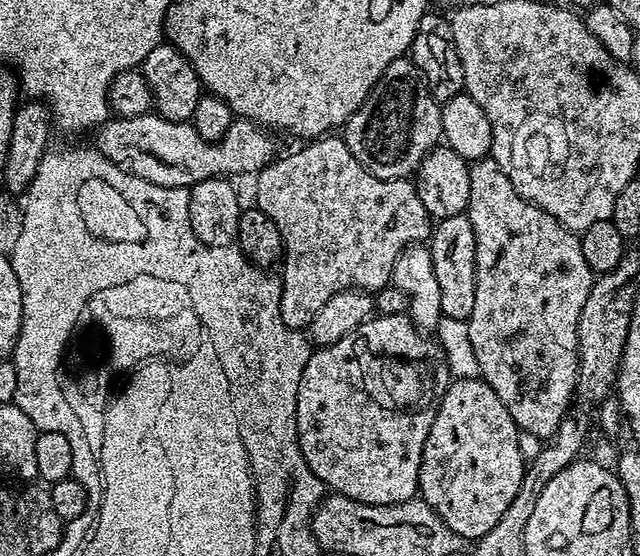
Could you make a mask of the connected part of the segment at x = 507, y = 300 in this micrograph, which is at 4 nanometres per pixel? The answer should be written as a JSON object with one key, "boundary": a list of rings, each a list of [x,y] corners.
{"boundary":[[[491,156],[482,158],[478,162],[469,165],[470,172],[470,200],[468,201],[467,216],[470,224],[474,224],[474,240],[476,241],[476,287],[474,288],[474,312],[468,317],[468,335],[470,344],[474,348],[474,356],[478,360],[480,369],[479,377],[494,388],[498,400],[506,404],[510,416],[516,421],[517,427],[525,434],[532,434],[541,440],[552,437],[552,433],[558,428],[558,424],[569,413],[574,402],[576,392],[576,377],[580,367],[579,358],[579,317],[582,315],[583,304],[590,296],[594,275],[592,269],[586,264],[586,256],[582,256],[580,239],[573,231],[568,230],[554,220],[542,208],[538,208],[532,202],[526,201],[514,188],[512,181],[506,176],[504,169],[498,165]]]}

